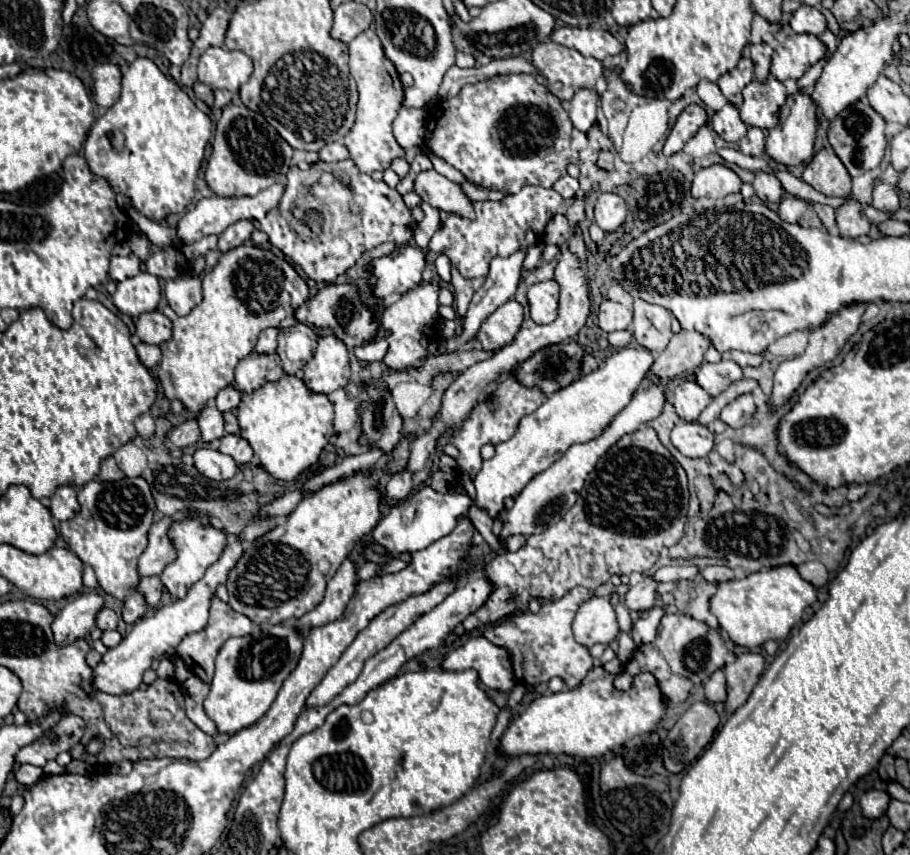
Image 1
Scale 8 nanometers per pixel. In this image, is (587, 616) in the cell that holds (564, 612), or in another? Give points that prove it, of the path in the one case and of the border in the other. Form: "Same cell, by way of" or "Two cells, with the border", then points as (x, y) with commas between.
Two cells, with the border (590, 648), (576, 641), (571, 626), (574, 617), (576, 616), (578, 609), (580, 608), (580, 605), (582, 605), (584, 601), (590, 599), (592, 593)

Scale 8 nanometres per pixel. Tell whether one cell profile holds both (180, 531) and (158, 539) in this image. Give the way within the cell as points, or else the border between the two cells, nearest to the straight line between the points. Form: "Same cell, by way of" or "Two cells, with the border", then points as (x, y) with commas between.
Two cells, with the border (160, 576), (164, 569), (172, 561), (175, 561), (177, 557), (176, 547), (174, 547), (174, 543), (170, 539), (169, 530), (178, 518)

